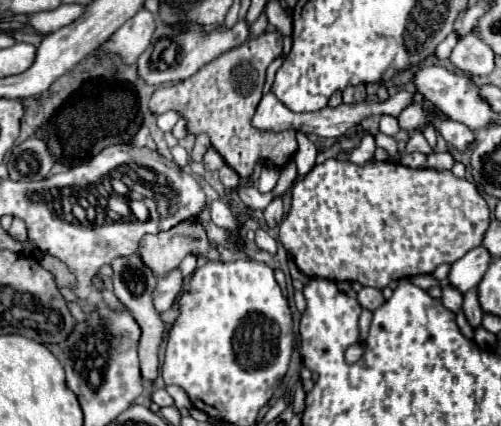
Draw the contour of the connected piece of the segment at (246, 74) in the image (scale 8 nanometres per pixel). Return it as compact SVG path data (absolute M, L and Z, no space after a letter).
M267 31L245 45L235 47L225 55L219 55L217 59L201 67L197 75L177 85L159 87L149 101L149 109L155 115L179 111L179 115L187 117L189 131L195 135L207 133L213 149L223 157L223 161L231 169L235 169L235 173L241 179L249 179L257 163L283 169L297 153L295 133L293 131L265 133L249 125L249 119L253 117L253 111L257 109L257 103L263 95L261 91L265 83L265 71L269 63L281 55L281 51L283 51L281 33Z

